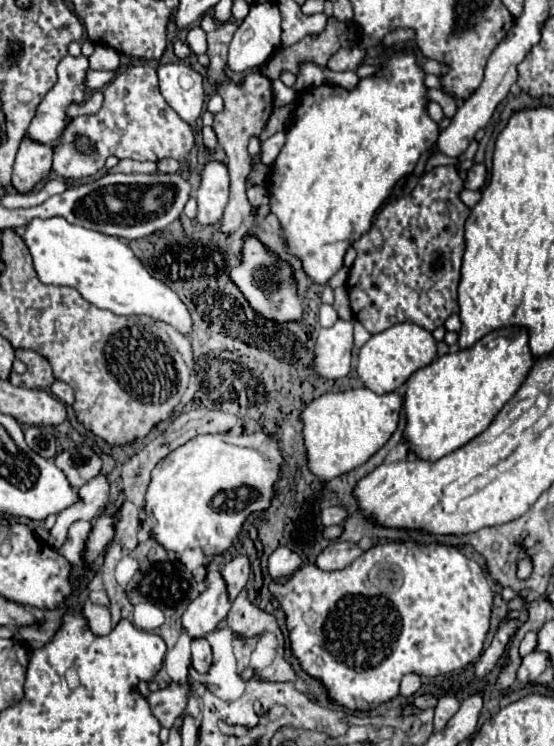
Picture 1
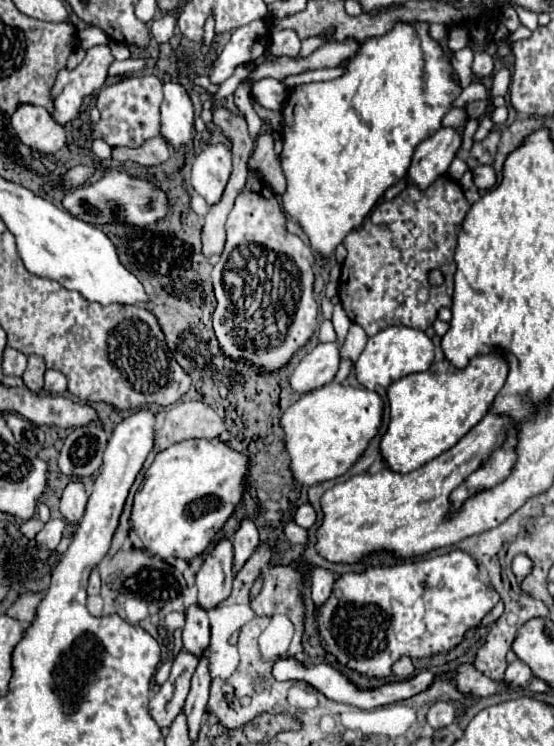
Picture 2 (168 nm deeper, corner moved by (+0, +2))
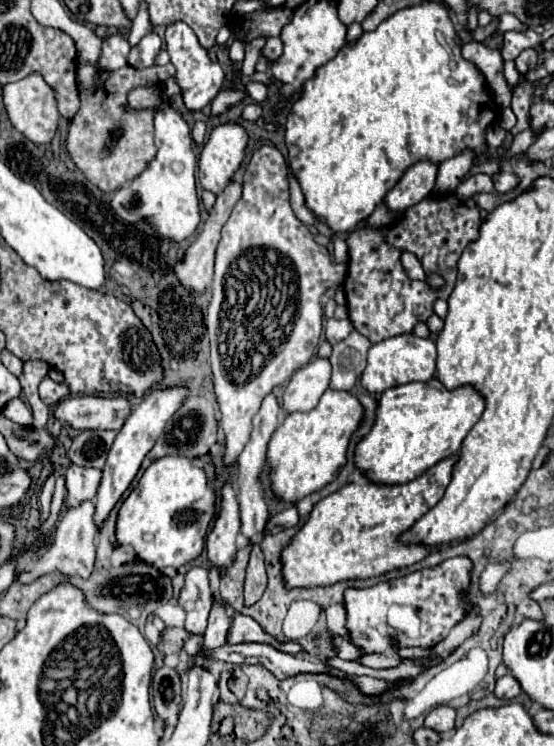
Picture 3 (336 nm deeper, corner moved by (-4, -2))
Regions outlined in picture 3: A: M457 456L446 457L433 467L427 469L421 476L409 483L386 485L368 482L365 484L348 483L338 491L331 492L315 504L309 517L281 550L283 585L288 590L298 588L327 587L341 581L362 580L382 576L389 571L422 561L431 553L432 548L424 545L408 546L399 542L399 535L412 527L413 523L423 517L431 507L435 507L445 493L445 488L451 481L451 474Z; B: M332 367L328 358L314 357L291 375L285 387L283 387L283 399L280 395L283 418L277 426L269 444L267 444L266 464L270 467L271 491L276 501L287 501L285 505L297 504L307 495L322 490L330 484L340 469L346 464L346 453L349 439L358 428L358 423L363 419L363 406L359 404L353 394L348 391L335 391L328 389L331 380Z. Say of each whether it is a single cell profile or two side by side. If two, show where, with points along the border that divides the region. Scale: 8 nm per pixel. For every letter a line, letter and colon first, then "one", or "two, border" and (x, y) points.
A: one
B: two, border (328, 389), (314, 407), (305, 411), (296, 410), (283, 416)

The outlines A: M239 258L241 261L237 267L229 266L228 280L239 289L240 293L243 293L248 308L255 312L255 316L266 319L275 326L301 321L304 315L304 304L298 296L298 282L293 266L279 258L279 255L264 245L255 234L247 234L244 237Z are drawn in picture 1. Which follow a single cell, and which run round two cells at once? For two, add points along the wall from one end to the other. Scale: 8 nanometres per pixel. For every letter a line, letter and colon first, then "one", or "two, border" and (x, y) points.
A: one

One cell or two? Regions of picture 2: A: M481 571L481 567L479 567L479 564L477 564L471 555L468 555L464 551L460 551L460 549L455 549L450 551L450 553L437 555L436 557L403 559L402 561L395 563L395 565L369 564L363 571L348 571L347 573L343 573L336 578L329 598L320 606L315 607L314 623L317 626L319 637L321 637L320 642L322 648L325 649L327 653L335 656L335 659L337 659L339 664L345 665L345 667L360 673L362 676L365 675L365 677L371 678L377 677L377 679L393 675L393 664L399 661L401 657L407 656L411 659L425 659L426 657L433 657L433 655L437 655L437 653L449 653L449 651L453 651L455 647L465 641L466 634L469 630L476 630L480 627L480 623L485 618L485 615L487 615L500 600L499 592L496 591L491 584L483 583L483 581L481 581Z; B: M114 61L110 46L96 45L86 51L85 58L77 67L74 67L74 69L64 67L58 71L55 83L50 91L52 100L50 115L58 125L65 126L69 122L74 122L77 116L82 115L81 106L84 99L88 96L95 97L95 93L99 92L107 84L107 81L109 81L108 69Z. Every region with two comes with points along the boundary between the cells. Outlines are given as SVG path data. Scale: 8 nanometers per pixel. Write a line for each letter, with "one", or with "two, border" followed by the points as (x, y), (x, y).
A: one
B: one

